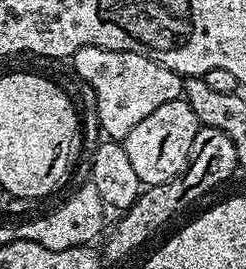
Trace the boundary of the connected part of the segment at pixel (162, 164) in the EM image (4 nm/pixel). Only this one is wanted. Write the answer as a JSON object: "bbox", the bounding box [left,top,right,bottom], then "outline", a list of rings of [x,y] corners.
{"bbox":[121,98,201,185],"outline":[[[180,98],[173,102],[165,102],[149,114],[142,122],[137,122],[133,130],[121,141],[125,154],[129,154],[129,162],[141,178],[143,185],[153,185],[169,182],[187,164],[189,150],[193,150],[193,138],[197,138],[201,125],[197,114],[187,104],[186,99]]]}

